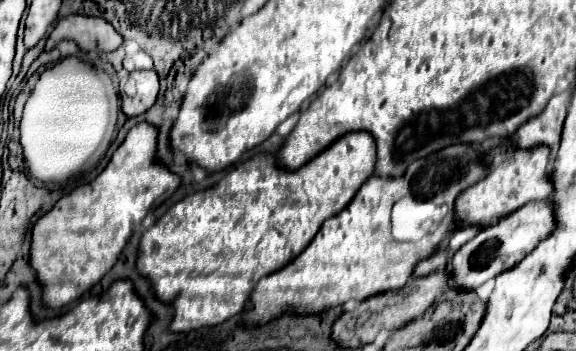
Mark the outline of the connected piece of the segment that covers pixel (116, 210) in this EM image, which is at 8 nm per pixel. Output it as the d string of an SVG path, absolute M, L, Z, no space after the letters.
M138 123L92 183L64 195L36 221L30 243L30 267L42 285L42 303L46 307L68 305L98 283L116 263L132 229L178 189L180 179L154 163L156 137L156 127Z

